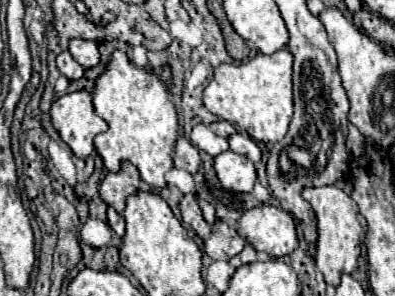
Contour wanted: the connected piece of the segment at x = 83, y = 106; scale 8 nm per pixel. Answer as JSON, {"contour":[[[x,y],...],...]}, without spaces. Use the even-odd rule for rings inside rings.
{"contour":[[[87,91],[67,93],[53,101],[51,123],[71,151],[85,159],[93,151],[93,139],[107,129],[107,123],[95,113],[93,97]]]}

